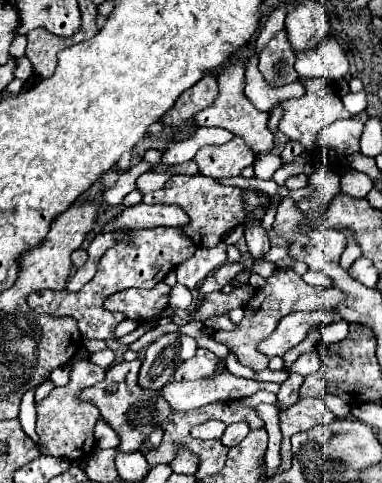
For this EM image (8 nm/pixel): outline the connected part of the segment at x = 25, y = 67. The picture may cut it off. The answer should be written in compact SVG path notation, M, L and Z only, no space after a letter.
M22 57L22 59L18 59L18 67L16 67L16 77L18 79L22 79L22 81L26 81L28 77L32 77L32 73L34 73L34 69L32 69L32 63L26 59L26 57Z

